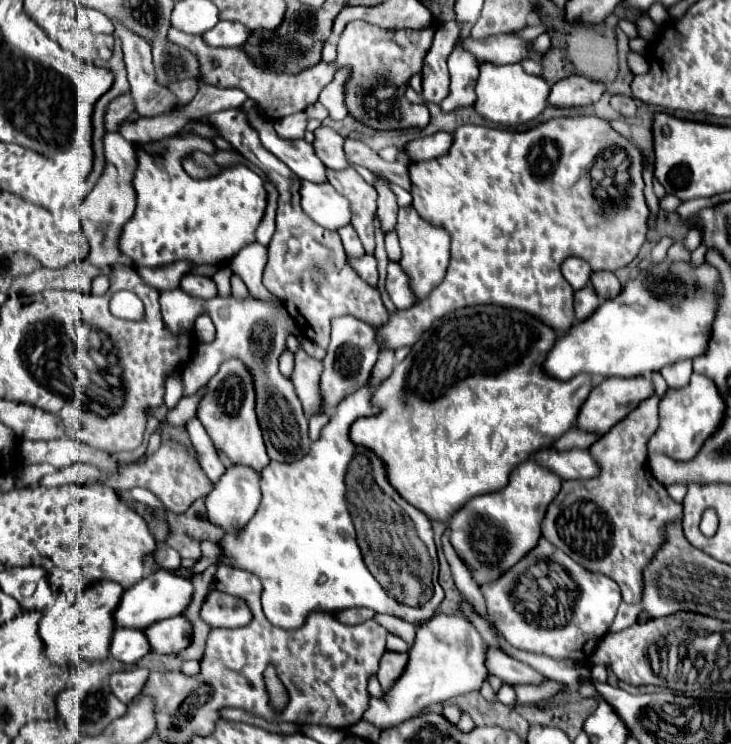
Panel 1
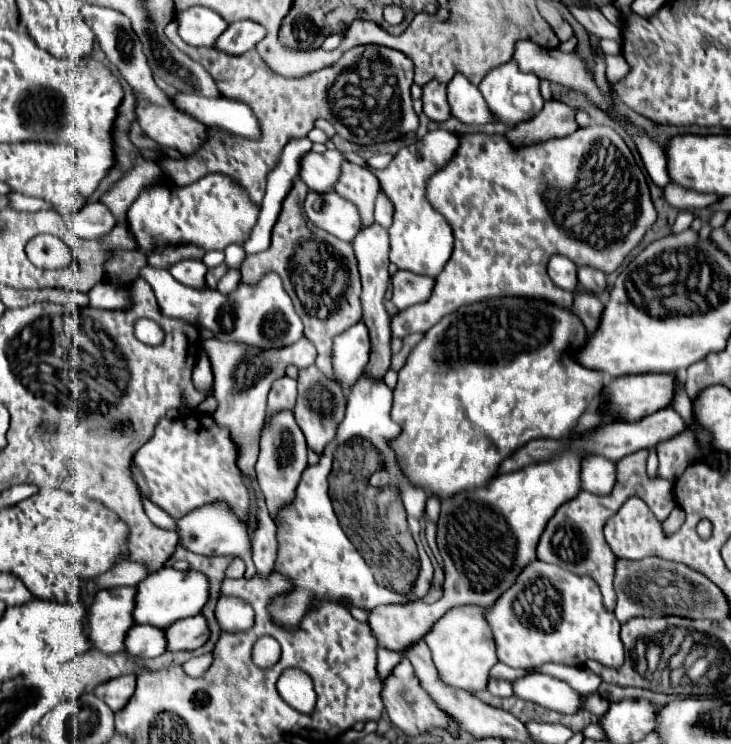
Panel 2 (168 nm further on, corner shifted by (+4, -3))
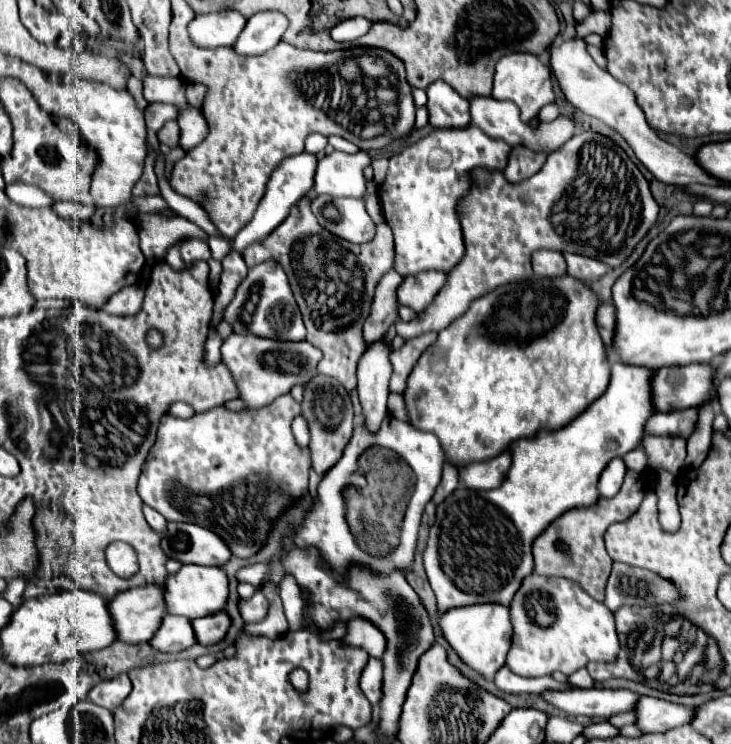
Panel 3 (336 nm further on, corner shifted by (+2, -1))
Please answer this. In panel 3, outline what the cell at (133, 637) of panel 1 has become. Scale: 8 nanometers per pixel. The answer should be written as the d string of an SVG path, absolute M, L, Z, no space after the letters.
M167 615L151 639L151 645L157 651L169 651L169 653L179 653L181 649L187 649L195 645L195 631L191 625L189 617L171 617Z

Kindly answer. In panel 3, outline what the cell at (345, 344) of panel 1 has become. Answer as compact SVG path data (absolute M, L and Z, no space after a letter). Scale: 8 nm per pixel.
M391 269L377 283L375 299L371 305L371 315L363 325L365 341L379 341L381 337L387 335L389 327L399 319L397 287L401 285L401 281L403 277L395 269Z

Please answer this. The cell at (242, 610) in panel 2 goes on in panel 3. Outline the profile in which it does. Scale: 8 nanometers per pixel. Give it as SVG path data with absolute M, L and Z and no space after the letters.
M255 591L255 595L249 601L239 603L239 611L241 611L245 623L261 621L263 617L267 617L267 609L269 609L269 601L261 591Z

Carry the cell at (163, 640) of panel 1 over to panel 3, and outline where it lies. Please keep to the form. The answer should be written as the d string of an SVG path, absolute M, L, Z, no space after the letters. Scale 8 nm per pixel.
M219 611L219 613L207 615L207 617L195 619L193 627L195 627L197 643L201 643L201 645L219 643L227 635L229 625L231 625L231 617L227 611Z

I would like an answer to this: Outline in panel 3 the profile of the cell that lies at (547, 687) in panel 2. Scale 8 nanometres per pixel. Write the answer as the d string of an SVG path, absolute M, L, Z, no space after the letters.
M571 689L563 693L543 693L543 699L551 705L559 707L569 715L587 715L587 717L603 717L633 711L639 693L629 689Z

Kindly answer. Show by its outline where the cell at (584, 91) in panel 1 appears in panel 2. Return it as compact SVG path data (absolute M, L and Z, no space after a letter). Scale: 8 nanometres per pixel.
M545 101L543 111L533 115L529 121L519 123L513 131L507 133L507 139L513 145L523 145L523 143L537 143L553 137L565 137L577 131L577 121L575 121L577 109L561 103L561 101Z

